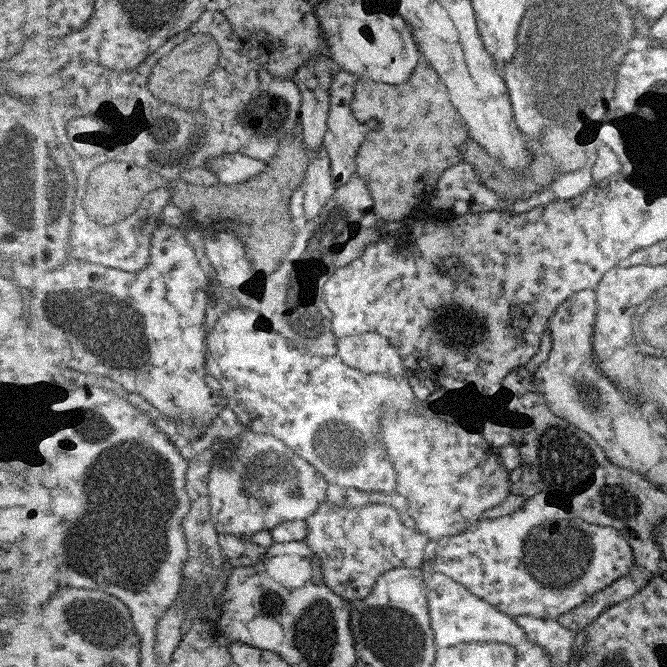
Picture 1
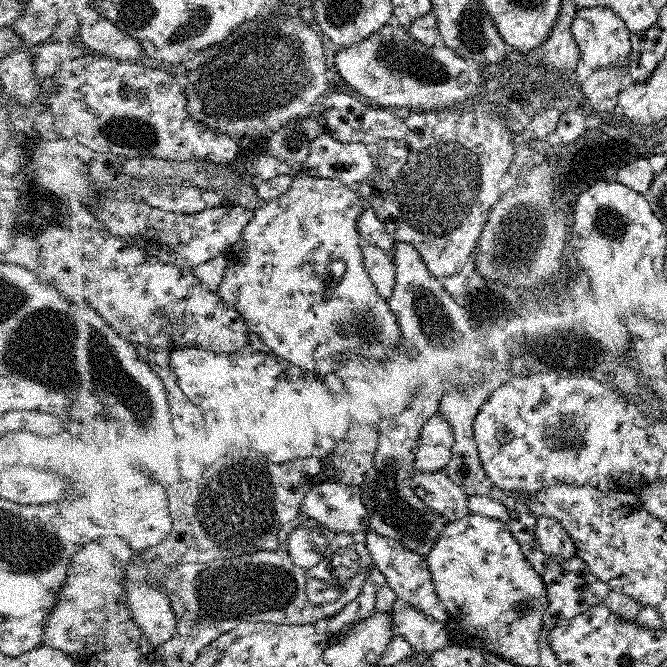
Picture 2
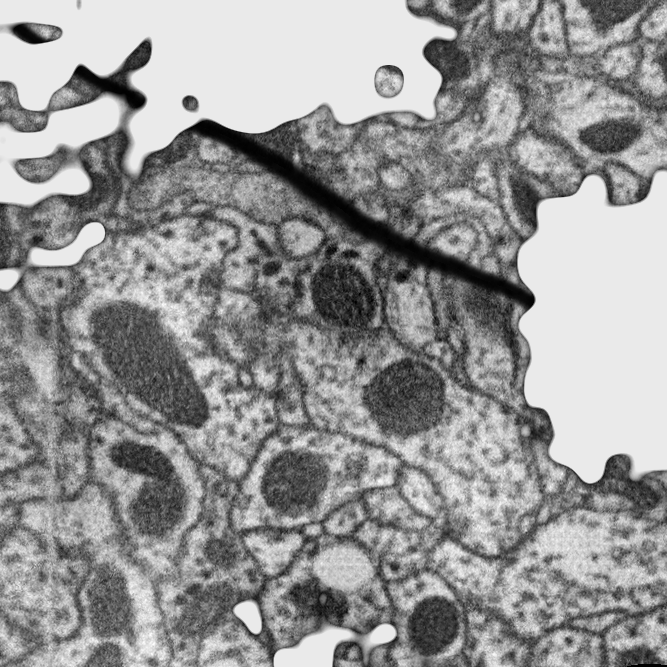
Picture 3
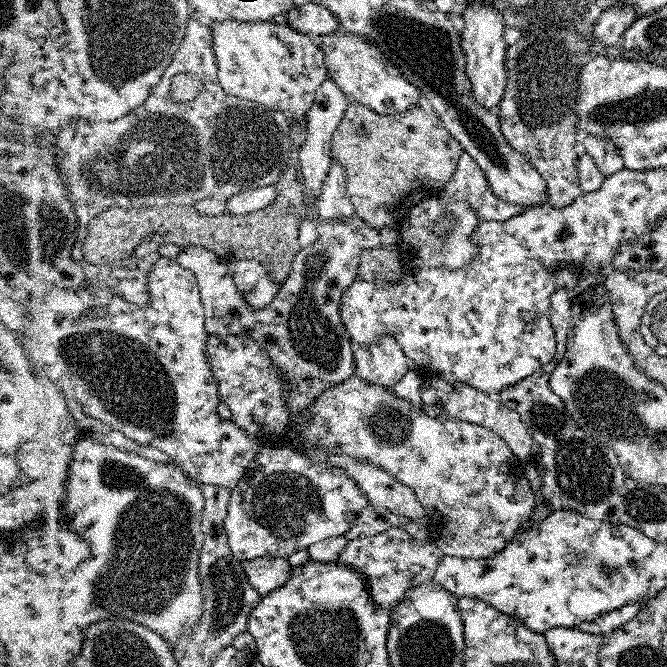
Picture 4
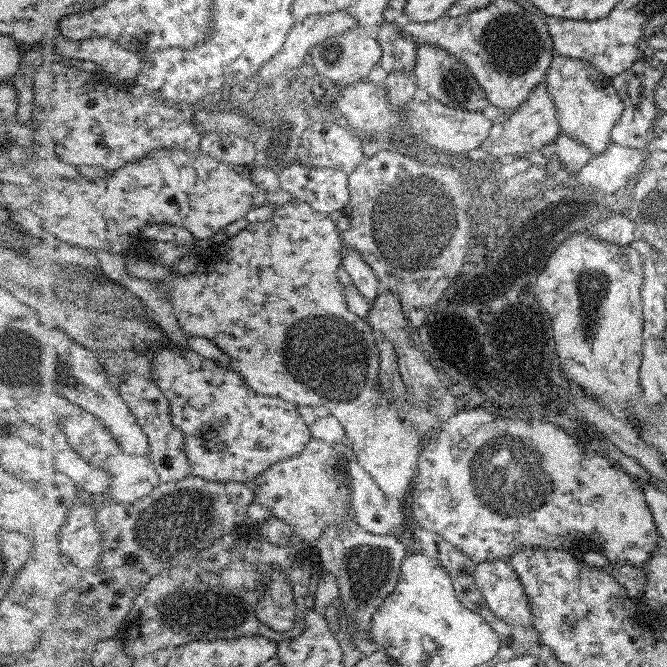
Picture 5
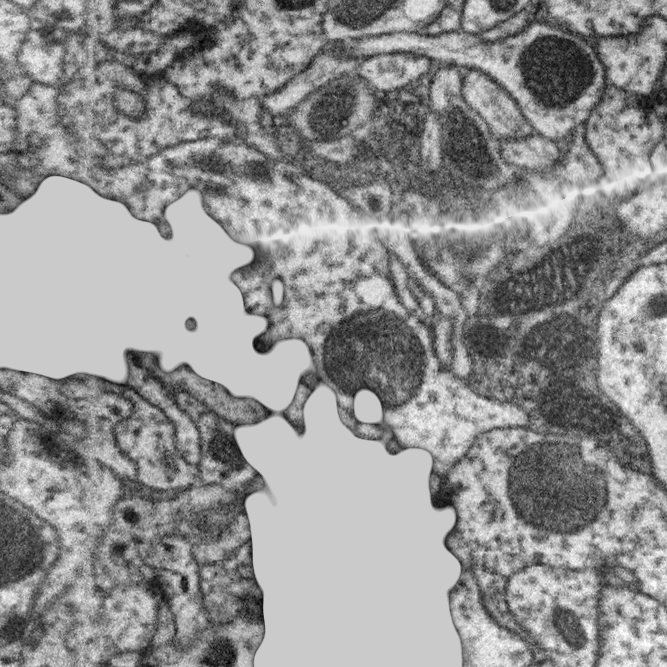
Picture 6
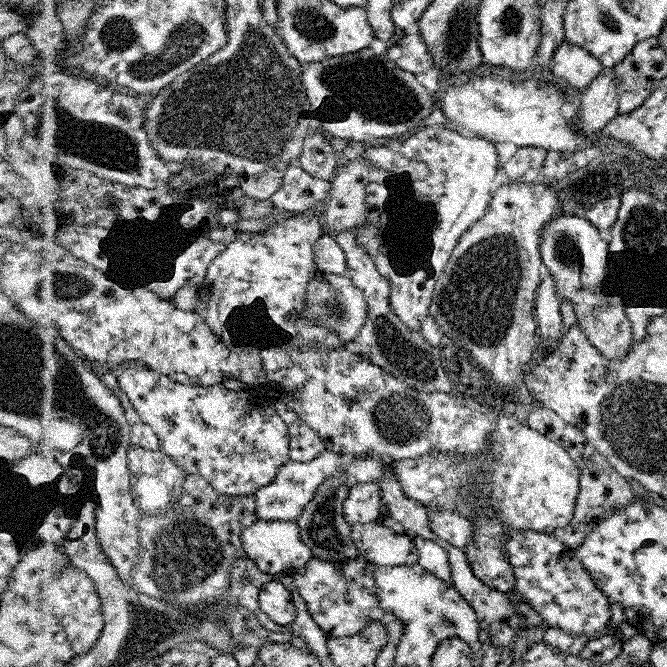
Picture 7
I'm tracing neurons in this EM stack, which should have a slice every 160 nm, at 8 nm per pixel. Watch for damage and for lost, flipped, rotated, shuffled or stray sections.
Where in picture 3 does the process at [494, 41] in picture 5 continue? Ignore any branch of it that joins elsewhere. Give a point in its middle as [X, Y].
[515, 0]

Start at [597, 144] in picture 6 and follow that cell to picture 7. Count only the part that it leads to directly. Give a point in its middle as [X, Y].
[577, 67]

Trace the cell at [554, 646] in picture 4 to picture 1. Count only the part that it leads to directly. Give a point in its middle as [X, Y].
[558, 641]

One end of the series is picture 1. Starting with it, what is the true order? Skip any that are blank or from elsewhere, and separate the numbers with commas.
1, 4, 3, 7, 2, 5, 6

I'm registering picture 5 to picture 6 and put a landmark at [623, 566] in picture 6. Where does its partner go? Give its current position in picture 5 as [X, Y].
[584, 551]

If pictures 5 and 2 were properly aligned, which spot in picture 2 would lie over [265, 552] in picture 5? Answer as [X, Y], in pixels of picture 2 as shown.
[323, 521]

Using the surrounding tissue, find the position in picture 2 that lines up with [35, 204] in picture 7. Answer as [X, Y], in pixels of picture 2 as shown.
[61, 190]

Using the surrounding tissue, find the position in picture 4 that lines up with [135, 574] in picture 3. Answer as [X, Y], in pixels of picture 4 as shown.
[139, 599]

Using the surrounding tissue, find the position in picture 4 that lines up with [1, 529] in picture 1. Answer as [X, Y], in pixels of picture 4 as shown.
[21, 577]

